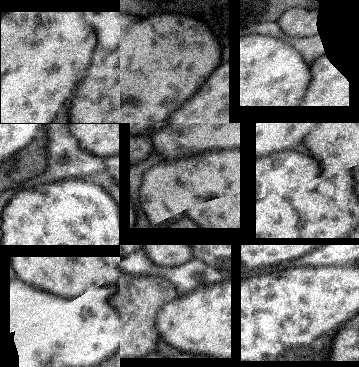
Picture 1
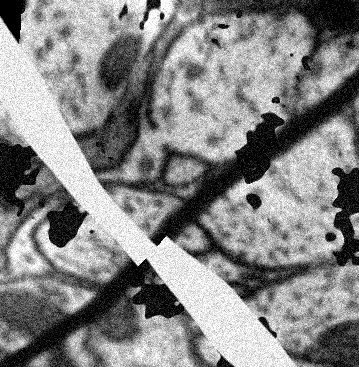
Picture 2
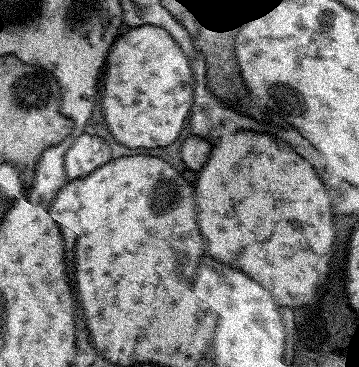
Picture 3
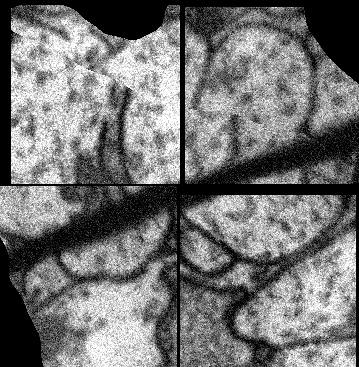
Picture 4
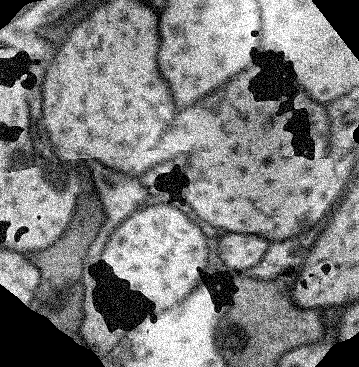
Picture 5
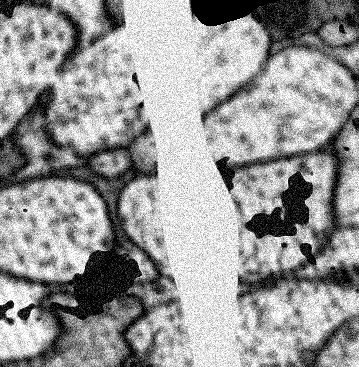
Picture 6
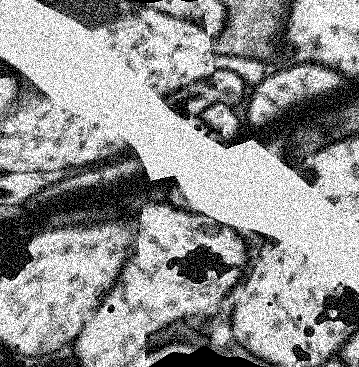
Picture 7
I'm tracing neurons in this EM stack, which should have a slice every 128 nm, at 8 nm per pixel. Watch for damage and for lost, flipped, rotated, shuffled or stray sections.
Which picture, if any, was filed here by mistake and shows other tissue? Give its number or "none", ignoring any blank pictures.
none

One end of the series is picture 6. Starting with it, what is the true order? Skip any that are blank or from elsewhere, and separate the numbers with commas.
6, 1, 7, 4, 5, 3, 2

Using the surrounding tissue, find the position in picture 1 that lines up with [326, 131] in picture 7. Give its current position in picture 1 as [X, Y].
[18, 164]

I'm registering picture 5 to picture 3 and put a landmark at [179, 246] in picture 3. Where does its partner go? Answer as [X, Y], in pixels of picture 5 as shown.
[199, 120]

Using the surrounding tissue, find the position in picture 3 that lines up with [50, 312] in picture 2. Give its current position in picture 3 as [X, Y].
[86, 23]

